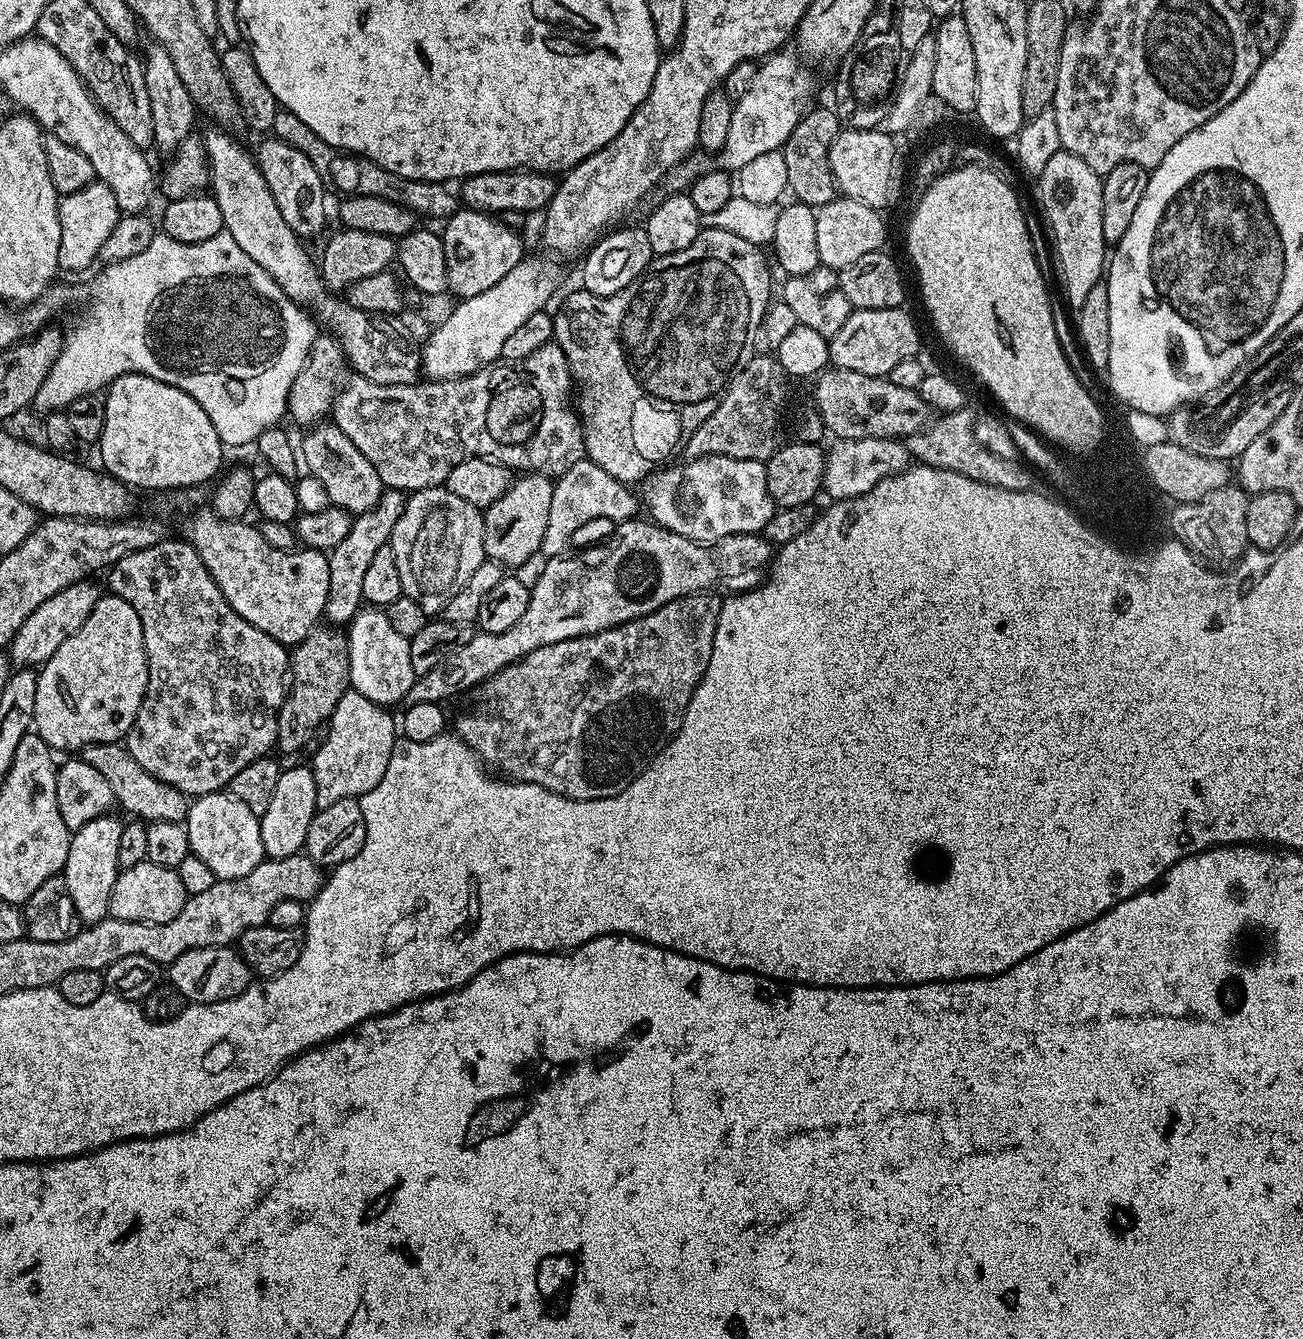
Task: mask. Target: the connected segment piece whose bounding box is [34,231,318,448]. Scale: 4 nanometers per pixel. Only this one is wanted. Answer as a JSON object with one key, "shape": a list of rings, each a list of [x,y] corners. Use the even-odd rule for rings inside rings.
{"shape":[[[228,232],[214,234],[214,238],[206,238],[206,242],[201,244],[187,244],[163,234],[156,234],[150,246],[147,246],[142,254],[126,258],[125,261],[105,263],[100,269],[101,272],[93,278],[92,285],[88,288],[88,313],[72,329],[67,329],[64,348],[54,362],[50,374],[46,374],[46,382],[42,382],[42,390],[38,390],[34,404],[35,407],[41,408],[41,413],[67,409],[68,404],[74,402],[74,398],[99,393],[107,389],[108,385],[113,384],[122,374],[137,372],[146,374],[150,378],[158,378],[158,382],[166,382],[190,394],[190,398],[194,398],[194,402],[198,402],[198,406],[206,410],[206,418],[214,422],[214,430],[218,430],[218,438],[226,446],[232,447],[233,444],[234,447],[240,448],[243,444],[255,445],[258,434],[262,434],[262,430],[275,428],[283,421],[280,419],[285,419],[290,386],[294,386],[294,378],[298,378],[302,366],[308,360],[312,343],[318,335],[318,328],[313,317],[301,305],[289,300],[278,286],[278,282],[274,282],[274,278],[270,278],[270,274],[266,274],[266,270],[262,270],[262,266],[258,266],[254,258],[248,257],[246,250],[239,248],[238,242],[234,242],[234,238],[230,238]]]}

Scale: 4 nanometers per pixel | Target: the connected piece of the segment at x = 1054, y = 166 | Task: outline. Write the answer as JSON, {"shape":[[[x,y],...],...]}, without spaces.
{"shape":[[[1061,151],[1050,158],[1046,170],[1038,177],[1040,184],[1040,208],[1044,211],[1044,220],[1048,223],[1048,228],[1052,231],[1052,252],[1056,255],[1056,276],[1060,279],[1060,288],[1064,291],[1064,296],[1068,299],[1068,304],[1072,310],[1079,310],[1082,302],[1086,302],[1086,294],[1090,294],[1090,289],[1101,283],[1106,272],[1106,245],[1102,234],[1102,190],[1104,182],[1100,175],[1082,158],[1074,154]]]}

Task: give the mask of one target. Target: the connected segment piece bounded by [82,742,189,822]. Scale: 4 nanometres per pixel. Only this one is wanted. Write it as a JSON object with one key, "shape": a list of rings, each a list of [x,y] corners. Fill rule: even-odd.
{"shape":[[[98,742],[86,746],[82,750],[82,759],[94,766],[106,782],[110,782],[110,790],[114,790],[114,798],[119,807],[124,807],[126,811],[132,812],[133,817],[139,818],[145,822],[153,820],[179,820],[183,821],[188,815],[189,801],[184,793],[179,792],[174,786],[170,786],[154,778],[134,758],[128,753],[127,747],[120,742]]]}

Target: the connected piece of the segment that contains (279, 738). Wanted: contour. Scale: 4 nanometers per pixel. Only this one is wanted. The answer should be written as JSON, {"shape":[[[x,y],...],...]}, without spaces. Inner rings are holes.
{"shape":[[[332,626],[313,628],[301,644],[291,649],[290,680],[290,691],[280,708],[275,747],[284,752],[300,752],[307,746],[312,731],[331,717],[344,693],[349,691],[347,635]]]}

